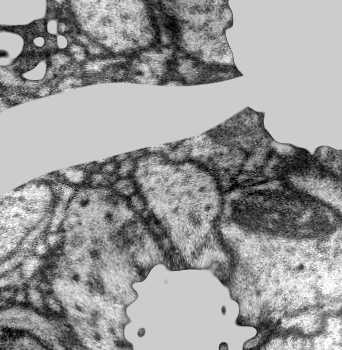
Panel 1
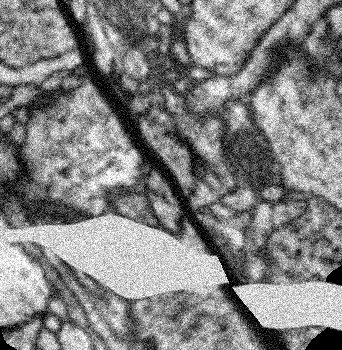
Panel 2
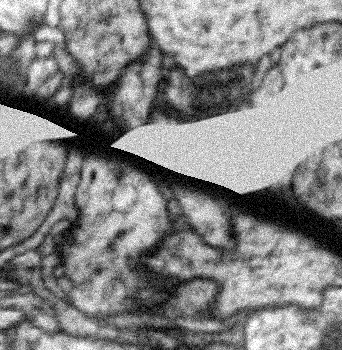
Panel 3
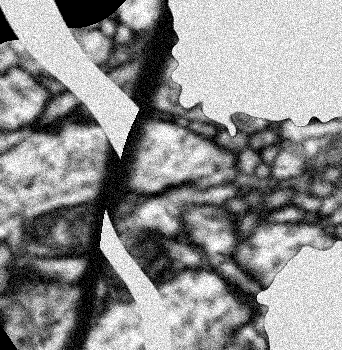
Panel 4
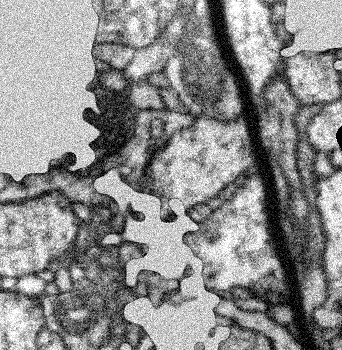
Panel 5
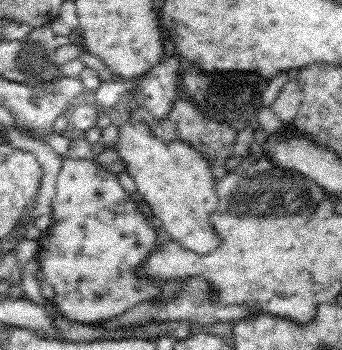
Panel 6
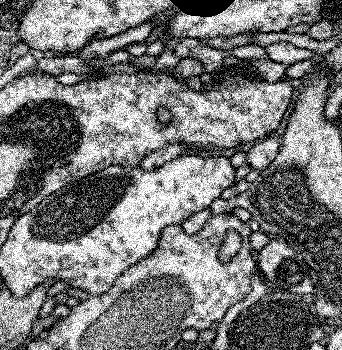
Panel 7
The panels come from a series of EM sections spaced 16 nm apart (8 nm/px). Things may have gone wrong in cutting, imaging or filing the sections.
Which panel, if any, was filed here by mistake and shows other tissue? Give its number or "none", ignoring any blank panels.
7

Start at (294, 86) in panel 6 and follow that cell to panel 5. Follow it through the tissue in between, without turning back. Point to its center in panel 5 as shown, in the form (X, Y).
(118, 55)

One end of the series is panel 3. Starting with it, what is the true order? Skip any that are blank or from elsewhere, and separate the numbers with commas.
3, 6, 1, 4, 2, 5

